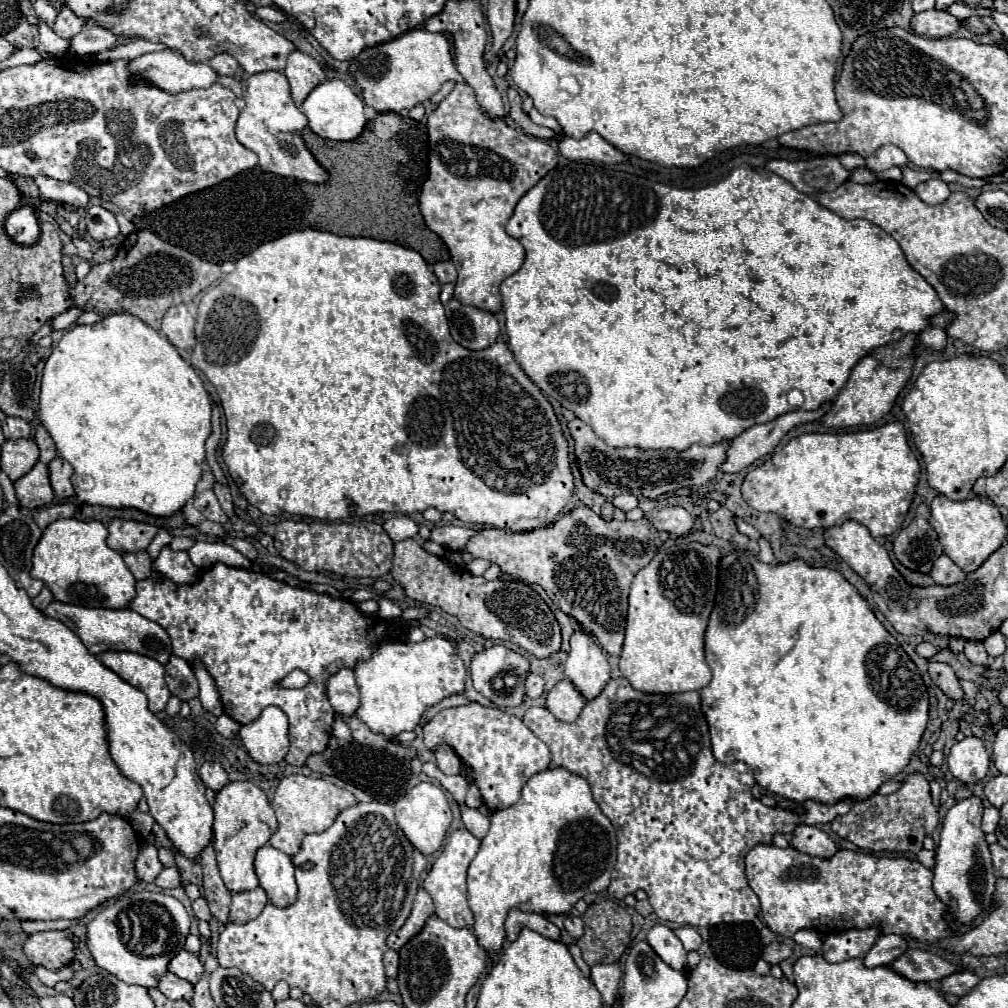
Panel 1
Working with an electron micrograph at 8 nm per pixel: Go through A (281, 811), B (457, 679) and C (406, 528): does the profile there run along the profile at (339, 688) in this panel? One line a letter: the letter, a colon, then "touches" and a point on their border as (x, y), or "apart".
A: apart
B: touches (358, 690)
C: apart

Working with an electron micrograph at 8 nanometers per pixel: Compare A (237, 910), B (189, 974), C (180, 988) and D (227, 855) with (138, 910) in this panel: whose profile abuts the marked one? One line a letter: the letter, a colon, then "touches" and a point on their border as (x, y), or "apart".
A: apart
B: touches (172, 957)
C: touches (159, 979)
D: apart

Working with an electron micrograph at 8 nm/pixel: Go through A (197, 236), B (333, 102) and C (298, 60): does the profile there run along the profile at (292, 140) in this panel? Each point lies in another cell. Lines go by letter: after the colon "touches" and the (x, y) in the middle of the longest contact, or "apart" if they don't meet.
A: touches (310, 181)
B: touches (304, 114)
C: touches (289, 89)

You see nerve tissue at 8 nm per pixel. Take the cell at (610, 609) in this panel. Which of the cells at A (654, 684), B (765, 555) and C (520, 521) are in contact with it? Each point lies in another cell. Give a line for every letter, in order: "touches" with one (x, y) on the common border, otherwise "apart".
A: touches (628, 602)
B: apart
C: touches (521, 530)

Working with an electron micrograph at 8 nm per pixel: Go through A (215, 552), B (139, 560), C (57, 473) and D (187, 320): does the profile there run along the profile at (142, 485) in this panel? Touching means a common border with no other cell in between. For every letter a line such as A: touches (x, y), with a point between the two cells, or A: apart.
A: apart
B: apart
C: touches (71, 474)
D: touches (167, 338)

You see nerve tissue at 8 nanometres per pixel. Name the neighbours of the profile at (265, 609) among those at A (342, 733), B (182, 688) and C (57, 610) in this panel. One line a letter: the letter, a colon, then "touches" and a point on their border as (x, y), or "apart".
A: touches (332, 724)
B: touches (182, 659)
C: touches (155, 623)

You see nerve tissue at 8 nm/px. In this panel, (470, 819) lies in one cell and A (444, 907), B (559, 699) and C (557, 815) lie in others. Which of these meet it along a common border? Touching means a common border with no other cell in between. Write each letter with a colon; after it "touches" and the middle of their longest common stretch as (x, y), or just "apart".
A: touches (471, 832)
B: apart
C: touches (489, 827)

